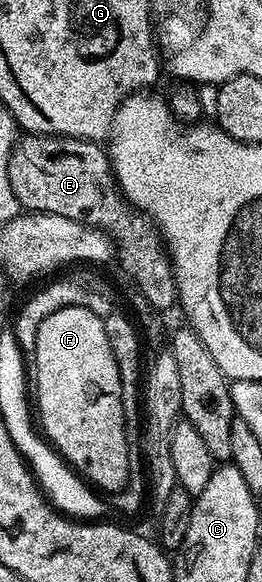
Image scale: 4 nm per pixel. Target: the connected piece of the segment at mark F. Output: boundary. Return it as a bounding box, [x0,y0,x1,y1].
[34,307,130,495]

